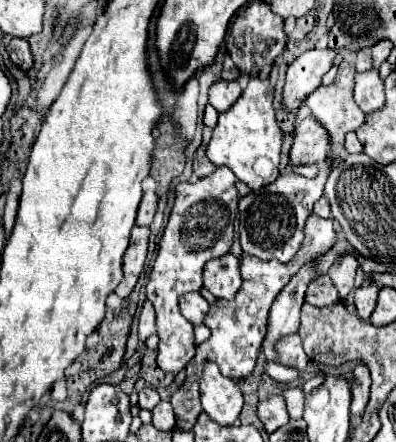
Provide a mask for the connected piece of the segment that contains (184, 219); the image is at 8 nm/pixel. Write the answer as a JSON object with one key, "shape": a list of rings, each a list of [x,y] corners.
{"shape":[[[216,168],[214,174],[202,180],[180,182],[176,186],[174,208],[162,234],[160,250],[146,284],[146,296],[156,310],[156,334],[160,338],[156,362],[164,372],[178,374],[194,356],[196,344],[192,324],[180,314],[178,296],[190,290],[200,290],[206,262],[228,254],[232,248],[232,216],[236,216],[238,208],[238,192],[234,182],[236,178],[230,168]]]}

